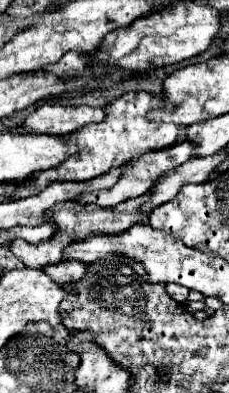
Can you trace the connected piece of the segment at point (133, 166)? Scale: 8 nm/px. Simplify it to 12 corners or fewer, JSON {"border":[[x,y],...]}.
{"border":[[185,142],[129,162],[113,188],[77,202],[117,206],[149,192],[165,172],[193,158]]}

